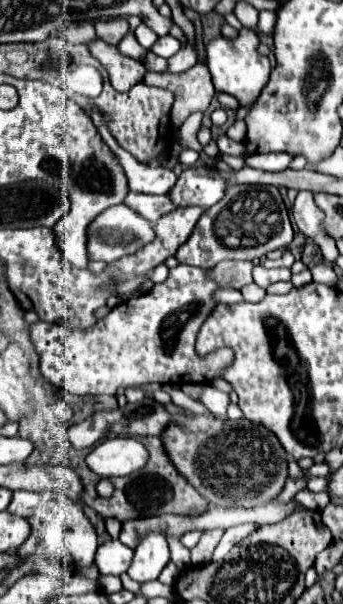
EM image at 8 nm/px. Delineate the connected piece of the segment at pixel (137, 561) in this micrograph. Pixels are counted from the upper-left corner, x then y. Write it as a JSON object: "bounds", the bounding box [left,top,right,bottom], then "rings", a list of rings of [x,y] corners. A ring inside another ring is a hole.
{"bounds":[128,532,170,584],"rings":[[[150,532],[134,550],[134,560],[128,568],[128,576],[140,584],[156,580],[168,562],[170,550],[166,538],[160,532]]]}

